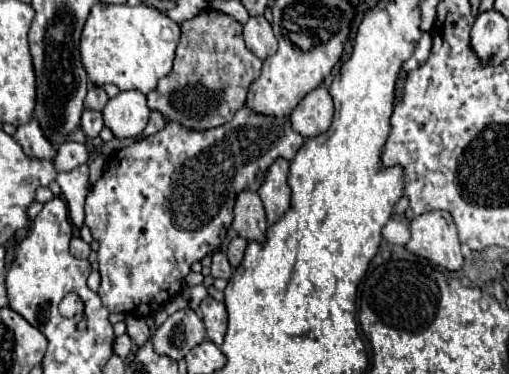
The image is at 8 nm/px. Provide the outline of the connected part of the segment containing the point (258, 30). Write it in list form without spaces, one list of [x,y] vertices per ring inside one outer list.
[[[251,16],[243,28],[243,34],[247,48],[261,60],[277,52],[278,41],[273,36],[271,24],[265,20],[265,16]]]

